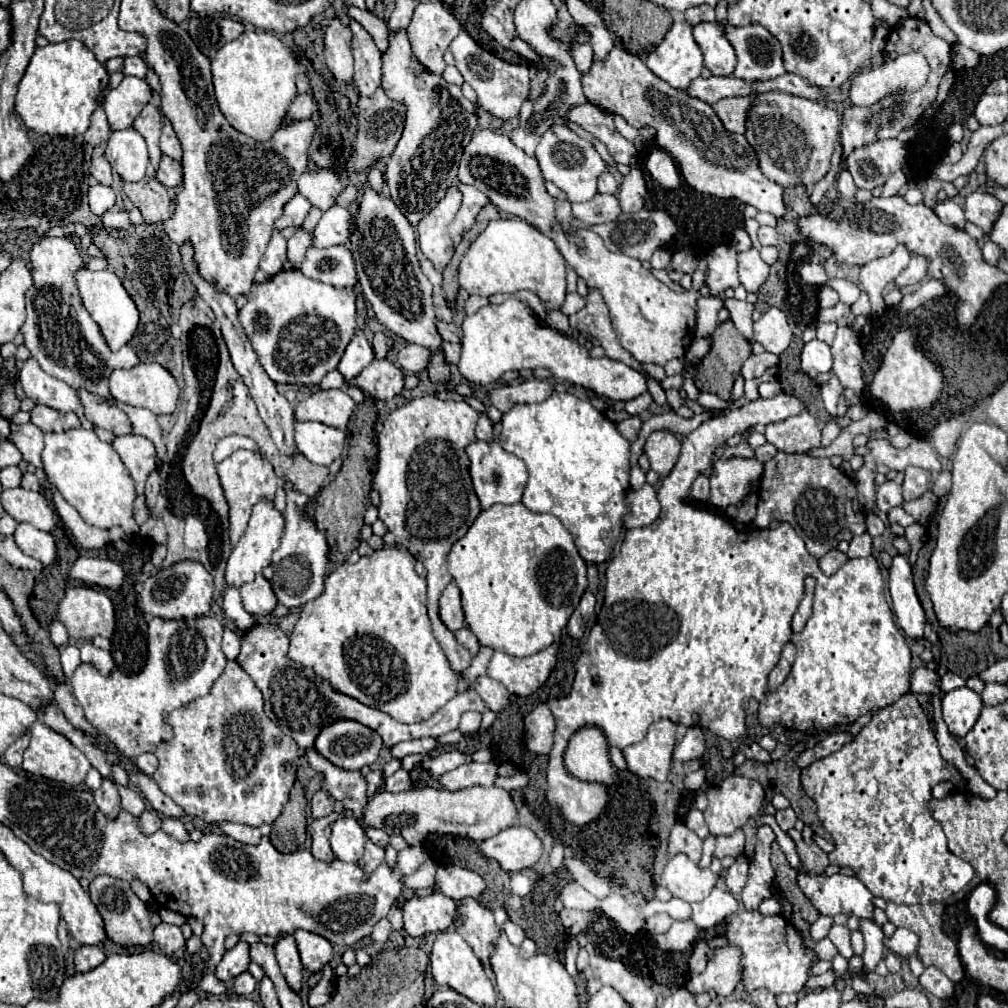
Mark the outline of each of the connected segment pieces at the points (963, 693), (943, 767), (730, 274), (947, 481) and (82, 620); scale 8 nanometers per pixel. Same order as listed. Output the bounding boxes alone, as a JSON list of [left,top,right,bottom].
[[941,686,983,738],[801,692,975,904],[707,246,737,296],[933,470,951,492],[57,586,115,640]]

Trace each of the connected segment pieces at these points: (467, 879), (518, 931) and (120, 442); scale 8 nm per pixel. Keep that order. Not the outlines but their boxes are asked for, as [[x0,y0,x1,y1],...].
[[435,866,485,900],[503,920,525,946],[113,434,157,496]]

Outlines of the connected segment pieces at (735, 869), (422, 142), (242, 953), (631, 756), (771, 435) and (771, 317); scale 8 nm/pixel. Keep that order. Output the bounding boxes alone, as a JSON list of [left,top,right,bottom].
[[725,856,747,894],[381,30,477,226],[215,940,251,982],[623,718,675,782],[765,412,821,454],[755,308,791,354]]

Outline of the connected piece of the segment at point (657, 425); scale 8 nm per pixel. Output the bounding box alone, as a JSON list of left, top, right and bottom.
[631,410,707,466]

